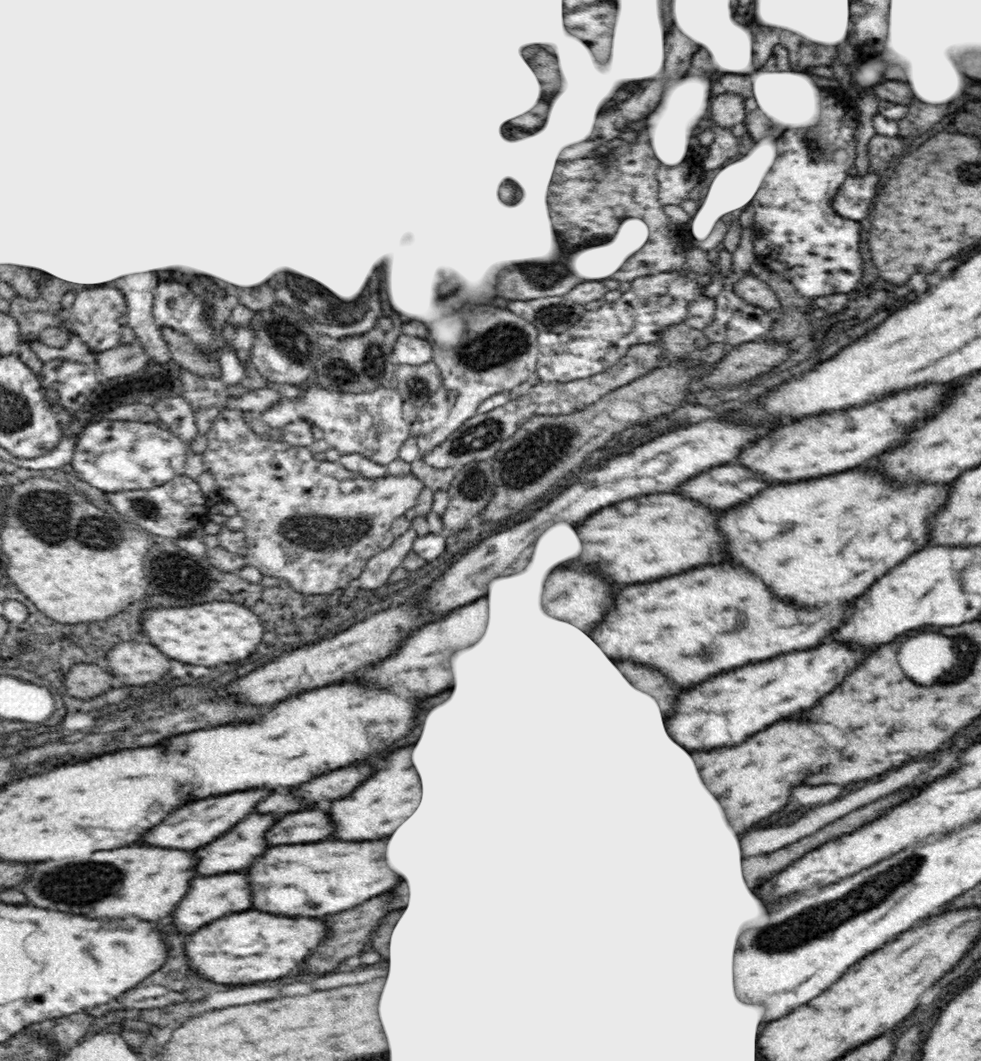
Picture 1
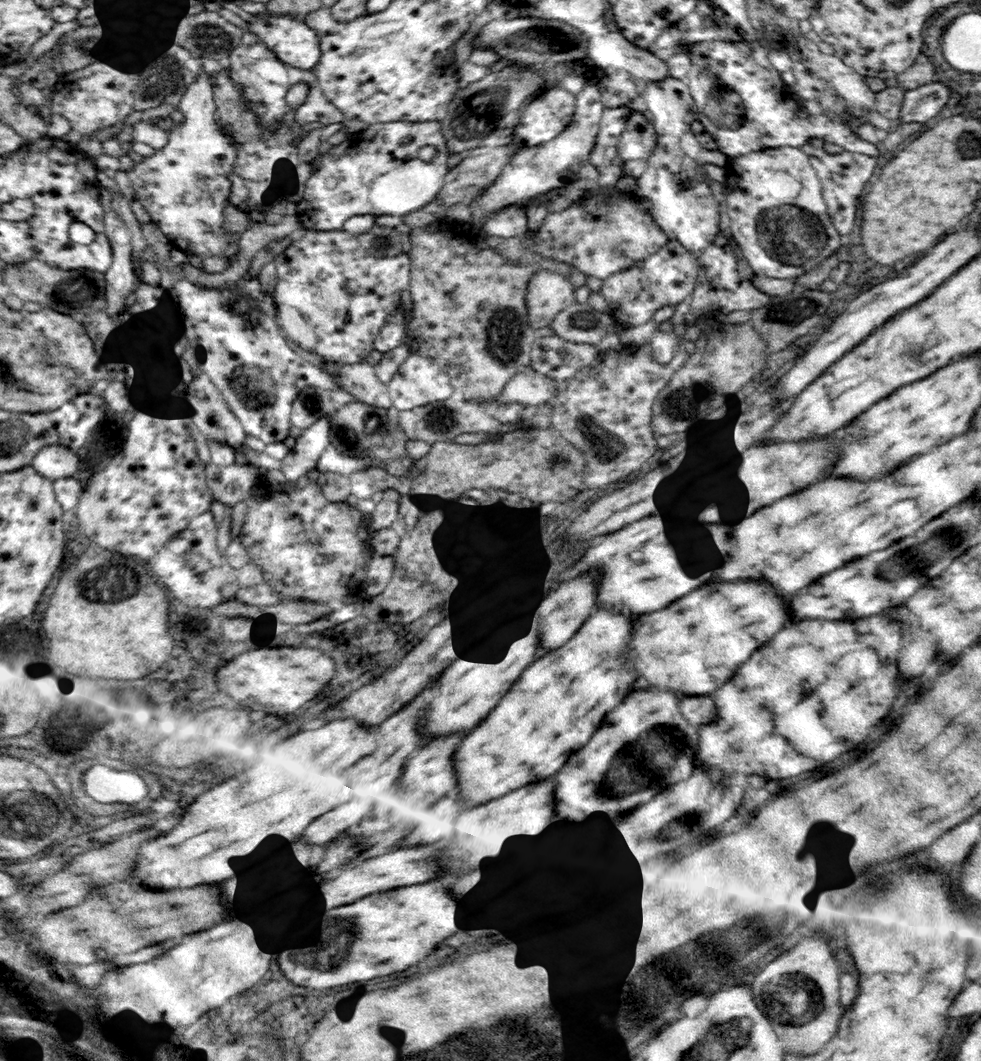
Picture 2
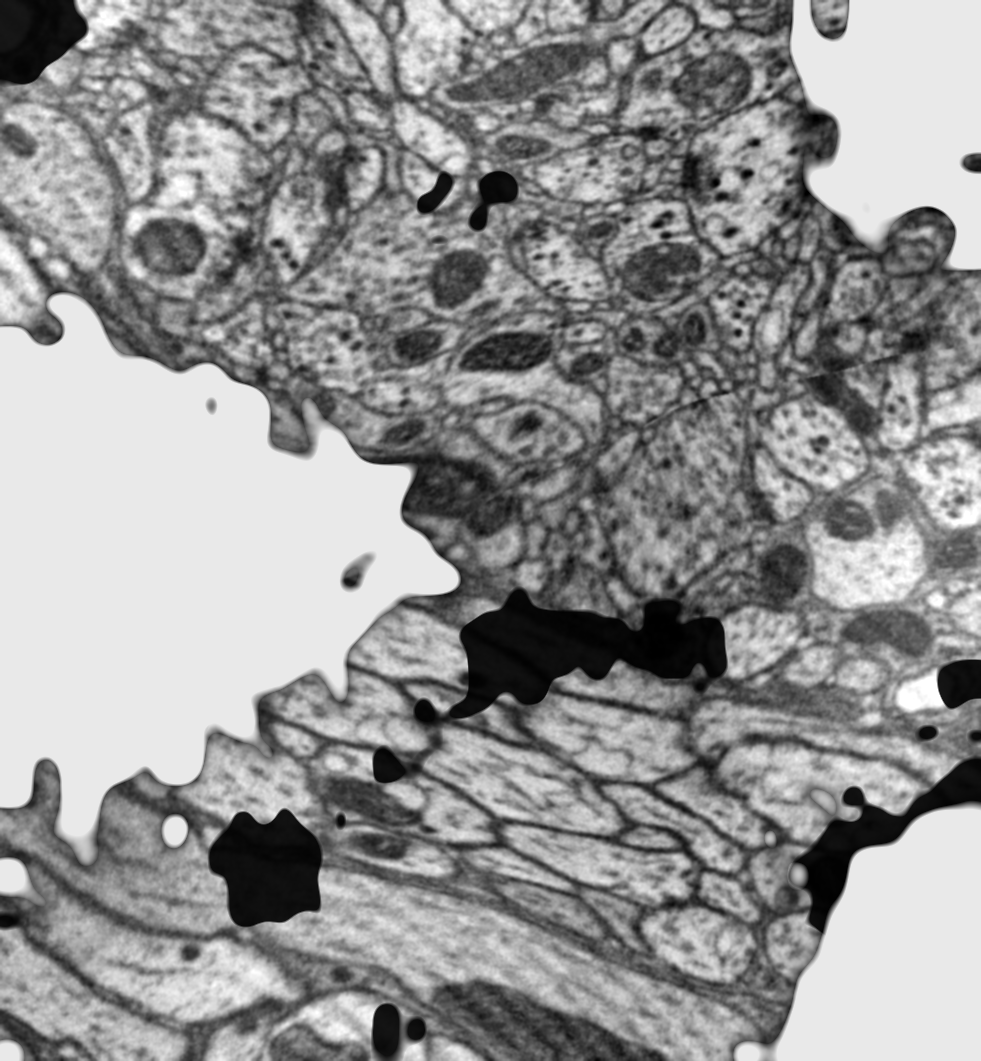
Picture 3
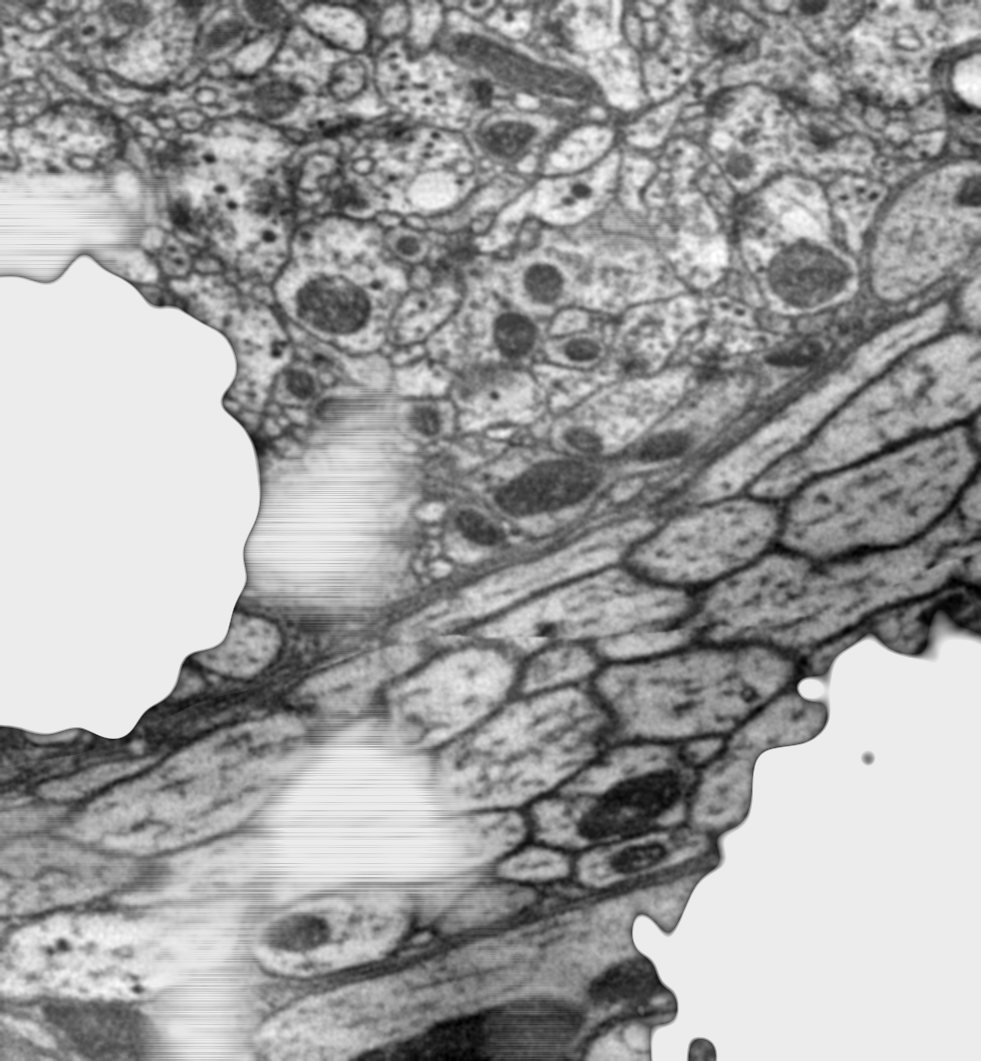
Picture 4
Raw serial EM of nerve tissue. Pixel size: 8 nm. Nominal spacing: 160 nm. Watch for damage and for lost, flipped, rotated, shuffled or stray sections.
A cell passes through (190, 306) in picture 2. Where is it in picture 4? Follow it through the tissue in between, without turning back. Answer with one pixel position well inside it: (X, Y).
(252, 344)

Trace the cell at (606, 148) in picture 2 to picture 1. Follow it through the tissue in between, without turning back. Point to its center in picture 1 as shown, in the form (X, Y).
(679, 174)

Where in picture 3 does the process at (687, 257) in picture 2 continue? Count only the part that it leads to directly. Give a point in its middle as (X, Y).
(325, 346)

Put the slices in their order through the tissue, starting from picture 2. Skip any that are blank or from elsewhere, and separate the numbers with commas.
2, 4, 3, 1

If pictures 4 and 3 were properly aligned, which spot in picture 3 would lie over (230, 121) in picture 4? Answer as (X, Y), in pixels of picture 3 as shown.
(756, 99)

